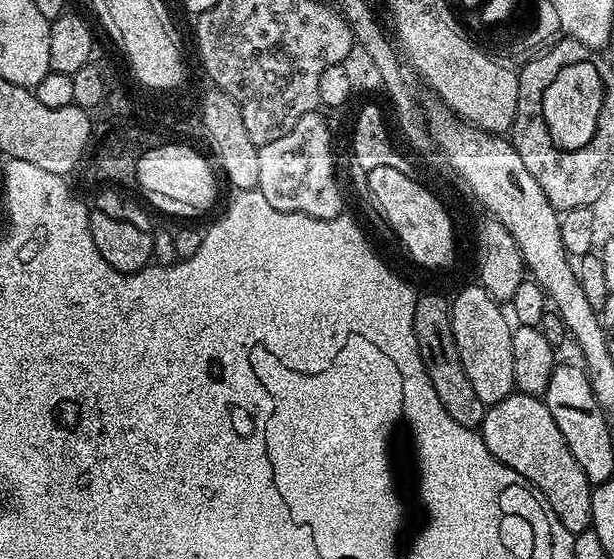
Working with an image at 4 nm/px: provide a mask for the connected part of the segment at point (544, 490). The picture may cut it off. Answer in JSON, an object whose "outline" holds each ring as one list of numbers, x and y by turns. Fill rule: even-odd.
{"outline":[[518,391,510,393,501,403,486,406,481,426,485,447,505,467,513,467,553,507,557,519,573,535,591,528,591,481,573,459,565,435,561,435,549,407,542,399]]}

